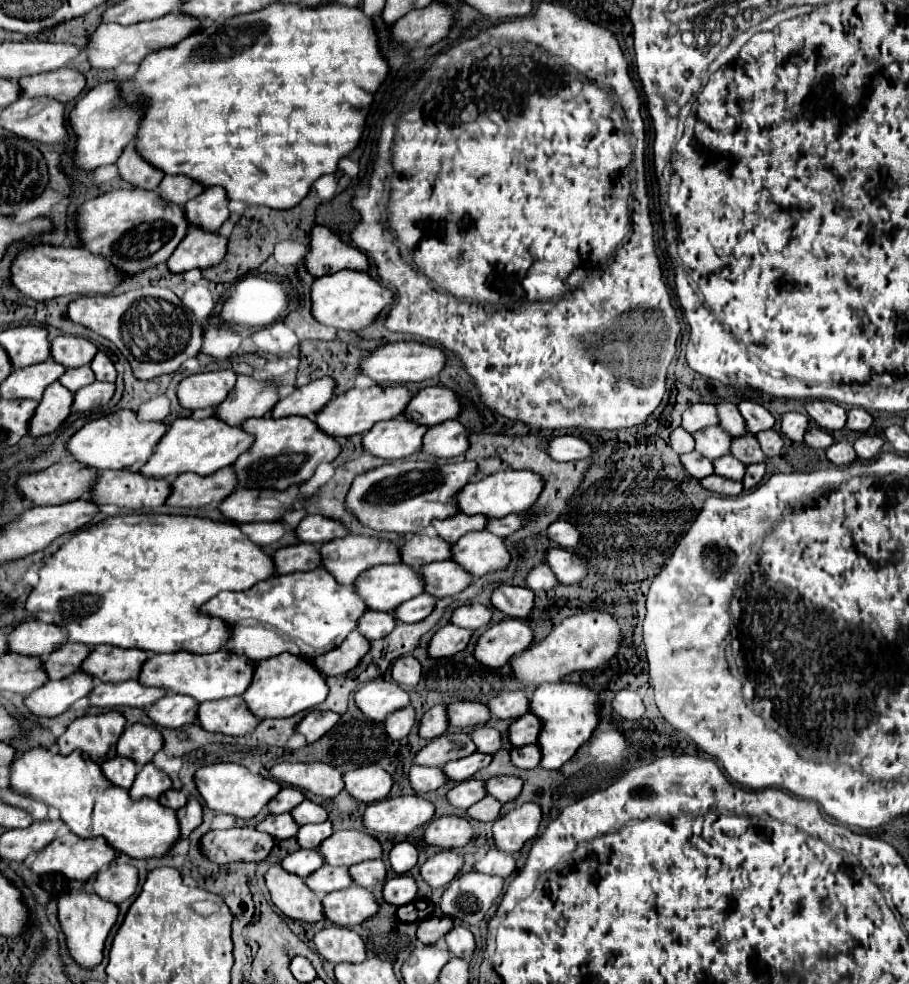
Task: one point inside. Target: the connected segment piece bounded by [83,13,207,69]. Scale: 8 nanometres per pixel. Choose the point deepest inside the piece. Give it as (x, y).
(110, 44)

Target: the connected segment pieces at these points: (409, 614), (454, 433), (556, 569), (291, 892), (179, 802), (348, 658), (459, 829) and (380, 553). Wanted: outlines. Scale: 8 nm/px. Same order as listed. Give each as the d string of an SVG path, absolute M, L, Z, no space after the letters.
M421 593L421 595L417 595L415 599L409 599L407 603L401 603L399 607L395 607L393 615L395 615L395 619L401 621L401 623L417 623L417 621L425 619L425 617L433 611L435 601L437 601L437 599L433 599L431 595Z
M445 421L427 429L421 451L437 459L451 459L465 453L467 443L467 431L459 421Z
M549 547L545 551L545 563L555 573L557 581L563 585L579 583L585 577L585 559L561 547Z
M281 865L269 867L265 873L265 885L271 895L271 903L289 919L317 923L323 919L321 899L305 887L303 879L281 871Z
M169 789L165 795L161 795L159 803L161 803L161 805L165 805L165 807L169 807L169 809L173 809L173 811L179 811L181 807L185 807L185 805L187 805L187 795L185 795L185 793L181 793L181 791Z
M351 631L351 635L345 637L345 641L339 647L335 647L333 651L327 651L325 655L317 655L317 657L309 659L309 665L313 665L325 677L341 675L341 673L357 667L357 663L365 655L365 651L369 651L369 641L361 639L361 635L357 635L357 631Z
M443 815L429 823L423 833L423 843L439 849L457 849L463 847L473 835L473 829L467 819L455 815Z
M347 535L321 545L321 567L325 567L337 583L351 585L361 571L383 563L399 563L397 547L379 537Z

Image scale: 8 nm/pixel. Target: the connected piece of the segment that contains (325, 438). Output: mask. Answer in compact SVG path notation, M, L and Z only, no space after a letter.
M299 415L285 417L285 419L273 419L273 417L253 419L251 417L241 423L241 429L253 435L253 445L249 451L241 453L231 465L237 477L237 489L285 491L291 485L305 483L313 475L319 463L331 463L341 451L335 439L329 439L329 435L321 435L321 431L313 427L311 419L299 417Z

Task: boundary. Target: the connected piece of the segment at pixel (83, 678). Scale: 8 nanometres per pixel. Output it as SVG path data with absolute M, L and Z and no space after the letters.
M81 671L59 679L47 681L43 687L35 689L31 695L25 697L25 707L29 713L37 717L55 717L67 711L77 699L85 697L93 689L93 679L89 675L81 675Z

